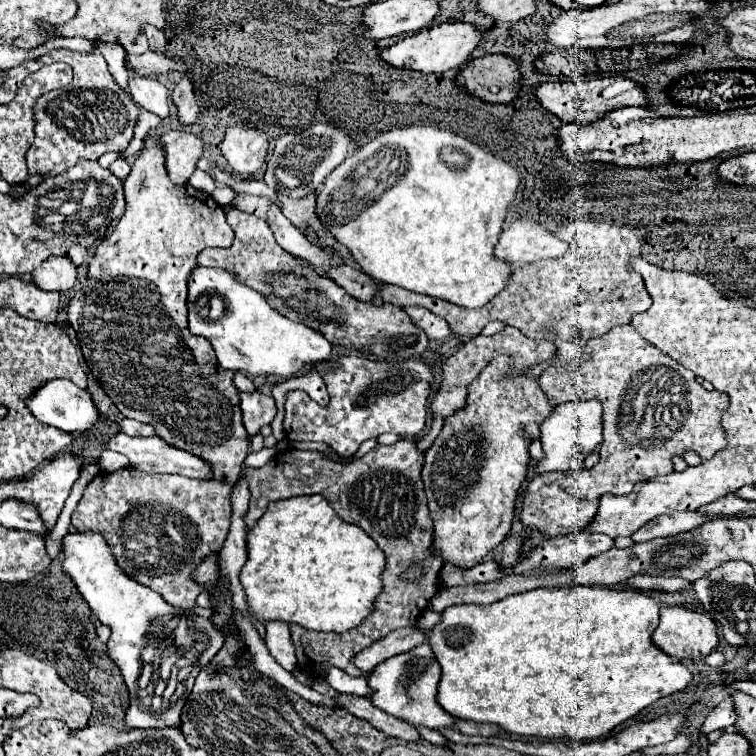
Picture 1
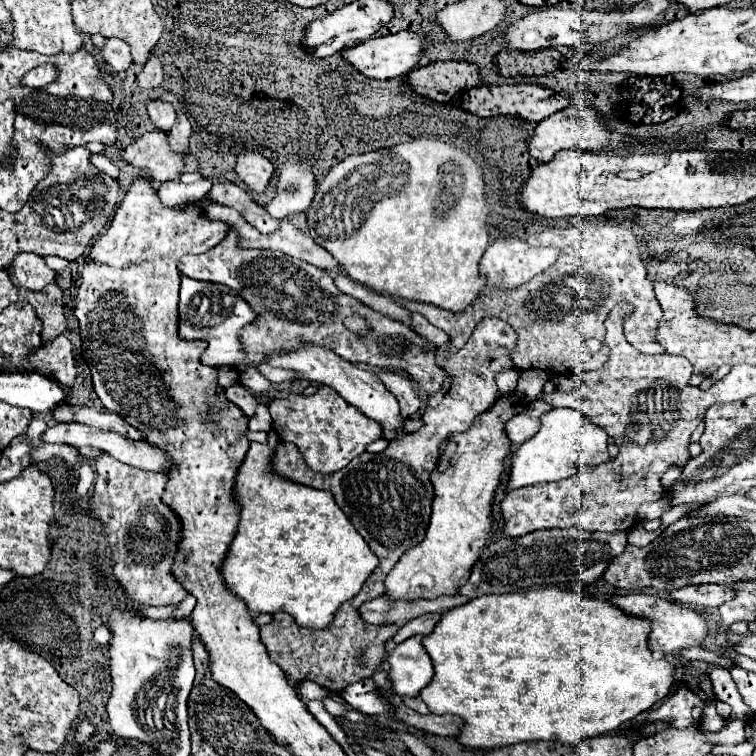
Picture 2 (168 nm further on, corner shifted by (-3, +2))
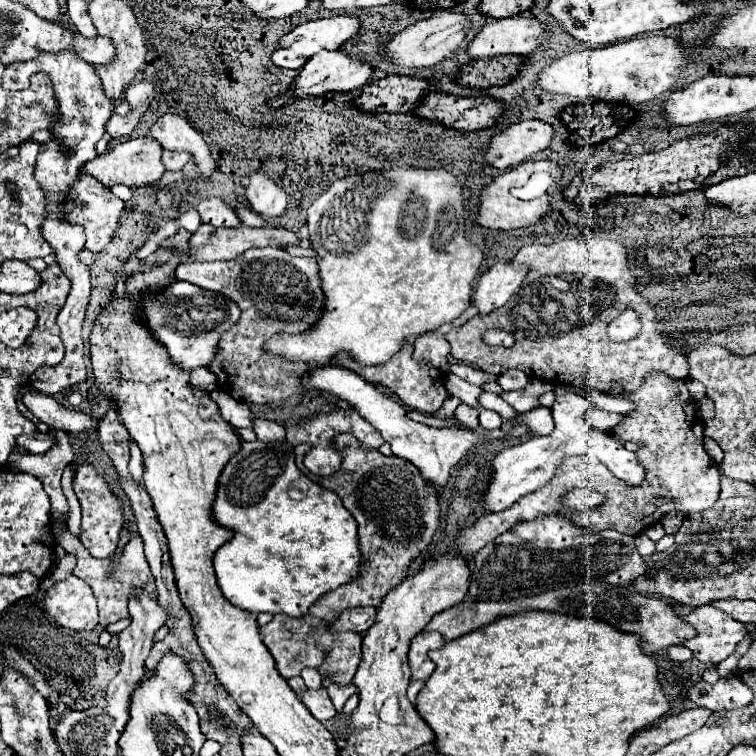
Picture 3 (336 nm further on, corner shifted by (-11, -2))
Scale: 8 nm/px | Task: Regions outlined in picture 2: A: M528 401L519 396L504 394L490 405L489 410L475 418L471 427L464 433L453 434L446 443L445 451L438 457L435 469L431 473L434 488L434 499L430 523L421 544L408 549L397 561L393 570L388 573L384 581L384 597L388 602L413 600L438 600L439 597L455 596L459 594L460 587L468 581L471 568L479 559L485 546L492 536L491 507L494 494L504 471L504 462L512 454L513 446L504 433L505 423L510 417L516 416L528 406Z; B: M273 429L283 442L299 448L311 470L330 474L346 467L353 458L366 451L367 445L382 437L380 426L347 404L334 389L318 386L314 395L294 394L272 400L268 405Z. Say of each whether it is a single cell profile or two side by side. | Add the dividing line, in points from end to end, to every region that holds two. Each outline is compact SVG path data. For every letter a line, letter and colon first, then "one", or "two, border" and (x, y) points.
A: one
B: one

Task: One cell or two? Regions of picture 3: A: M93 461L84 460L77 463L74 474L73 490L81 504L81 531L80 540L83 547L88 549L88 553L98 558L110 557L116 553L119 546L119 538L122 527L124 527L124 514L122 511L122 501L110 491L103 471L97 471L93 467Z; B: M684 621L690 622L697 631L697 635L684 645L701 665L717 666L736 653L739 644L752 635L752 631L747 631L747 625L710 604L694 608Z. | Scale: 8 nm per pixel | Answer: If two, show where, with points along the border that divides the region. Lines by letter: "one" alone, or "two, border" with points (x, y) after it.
A: one
B: one

